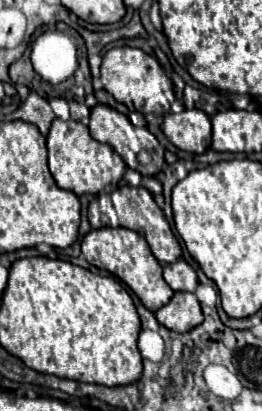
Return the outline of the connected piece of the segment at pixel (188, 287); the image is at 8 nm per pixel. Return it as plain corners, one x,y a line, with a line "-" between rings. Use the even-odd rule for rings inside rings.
182,258
176,260
176,262
172,262
172,264
164,264
164,280
168,282
168,286
172,290
194,292
196,286
198,286
196,272

